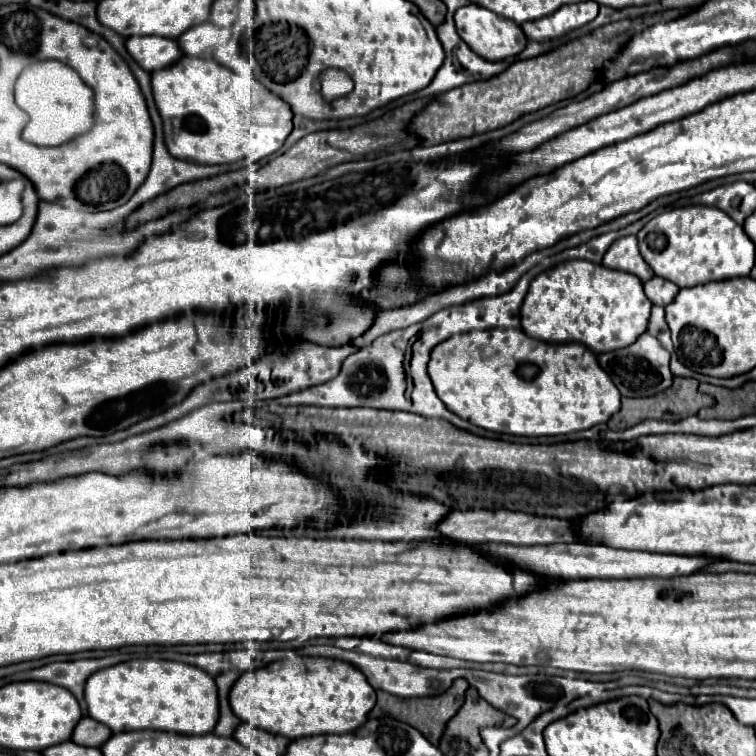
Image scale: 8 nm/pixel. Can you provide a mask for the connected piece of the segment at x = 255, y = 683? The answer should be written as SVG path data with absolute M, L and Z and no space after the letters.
M292 658L292 660L278 660L264 668L244 672L242 678L230 690L230 706L232 712L258 726L260 730L268 730L272 734L284 734L286 738L294 740L298 736L312 736L312 734L348 734L360 728L368 720L368 712L376 704L376 690L368 686L368 680L360 670L352 664L334 660L334 658Z

